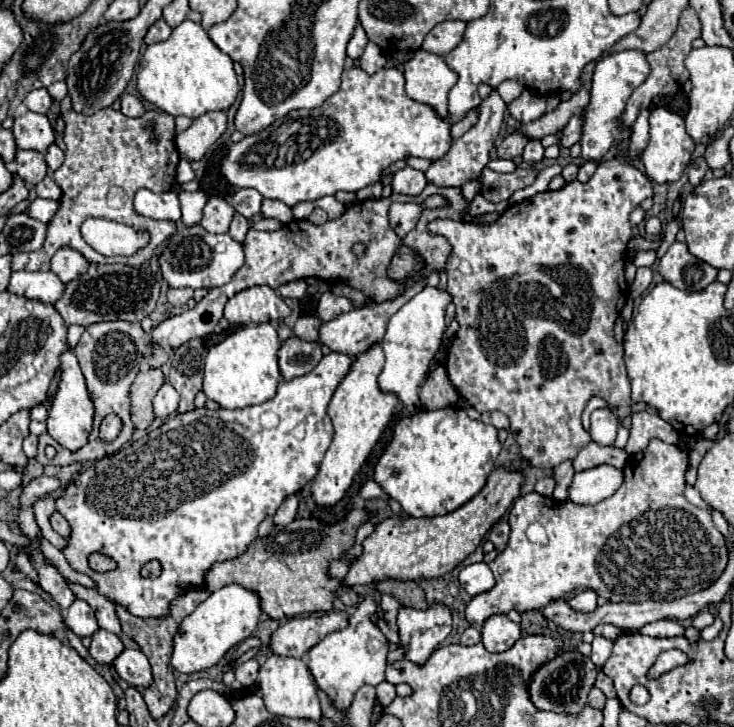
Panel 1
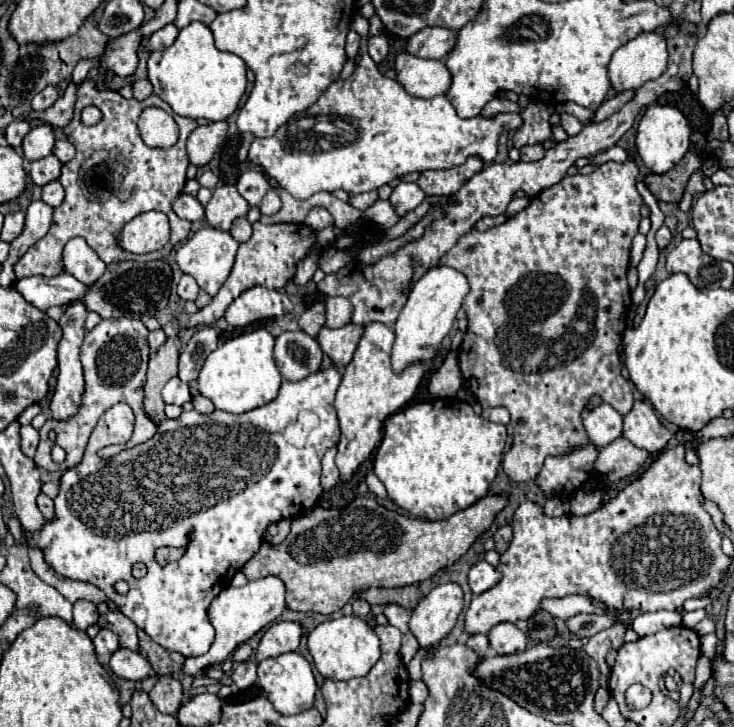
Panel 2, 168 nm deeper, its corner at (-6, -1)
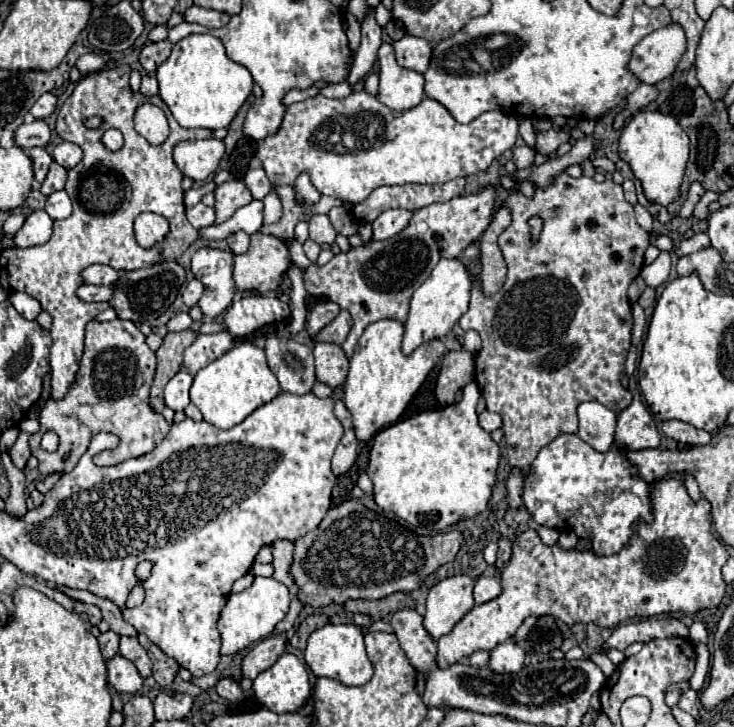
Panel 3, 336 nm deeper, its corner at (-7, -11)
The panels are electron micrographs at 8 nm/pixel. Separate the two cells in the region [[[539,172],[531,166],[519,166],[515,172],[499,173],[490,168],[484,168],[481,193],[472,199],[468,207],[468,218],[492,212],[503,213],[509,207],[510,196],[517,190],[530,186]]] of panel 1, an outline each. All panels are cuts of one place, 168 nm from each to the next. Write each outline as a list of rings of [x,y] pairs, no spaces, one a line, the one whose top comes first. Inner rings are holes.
[[[519,166],[515,172],[499,173],[490,168],[484,168],[480,178],[482,179],[481,193],[490,202],[502,203],[509,201],[517,190],[530,186],[535,181],[539,172],[531,166]]]
[[[479,193],[472,199],[470,206],[468,207],[468,218],[480,217],[480,215],[492,212],[503,213],[509,207],[509,202],[504,201],[502,203],[490,202],[488,198],[484,197],[484,194]]]

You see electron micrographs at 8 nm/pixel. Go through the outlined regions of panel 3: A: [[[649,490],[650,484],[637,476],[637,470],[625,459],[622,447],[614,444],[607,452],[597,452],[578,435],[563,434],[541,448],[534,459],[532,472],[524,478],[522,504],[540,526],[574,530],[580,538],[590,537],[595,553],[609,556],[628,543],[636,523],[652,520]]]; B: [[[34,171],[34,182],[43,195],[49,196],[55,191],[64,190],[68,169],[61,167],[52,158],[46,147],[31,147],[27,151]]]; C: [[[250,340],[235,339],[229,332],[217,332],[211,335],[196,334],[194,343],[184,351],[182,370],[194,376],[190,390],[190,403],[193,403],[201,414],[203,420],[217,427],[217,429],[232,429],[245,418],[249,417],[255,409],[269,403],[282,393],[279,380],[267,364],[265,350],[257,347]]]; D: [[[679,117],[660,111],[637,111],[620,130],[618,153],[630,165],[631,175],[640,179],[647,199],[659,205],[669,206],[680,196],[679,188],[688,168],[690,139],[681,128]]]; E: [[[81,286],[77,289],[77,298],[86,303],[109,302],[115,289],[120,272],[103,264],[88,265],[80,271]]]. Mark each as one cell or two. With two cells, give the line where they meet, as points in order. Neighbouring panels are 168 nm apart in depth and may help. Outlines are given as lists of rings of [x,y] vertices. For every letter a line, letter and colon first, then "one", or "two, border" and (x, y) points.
A: one
B: two, border (53, 160), (48, 166), (43, 180), (37, 185)
C: two, border (237, 339), (230, 348), (205, 364), (194, 376)
D: one
E: two, border (82, 284), (107, 285), (112, 283), (114, 285)

